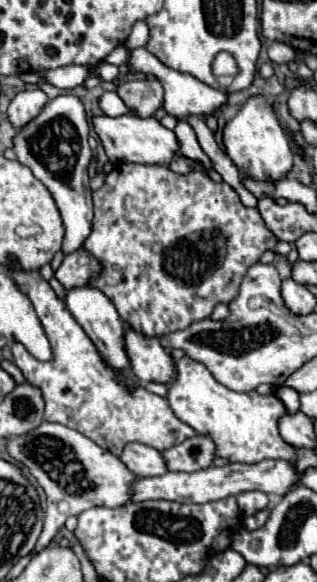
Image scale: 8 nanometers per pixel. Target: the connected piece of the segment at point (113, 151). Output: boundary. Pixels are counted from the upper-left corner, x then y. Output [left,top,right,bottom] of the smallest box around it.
[92,114,202,174]

